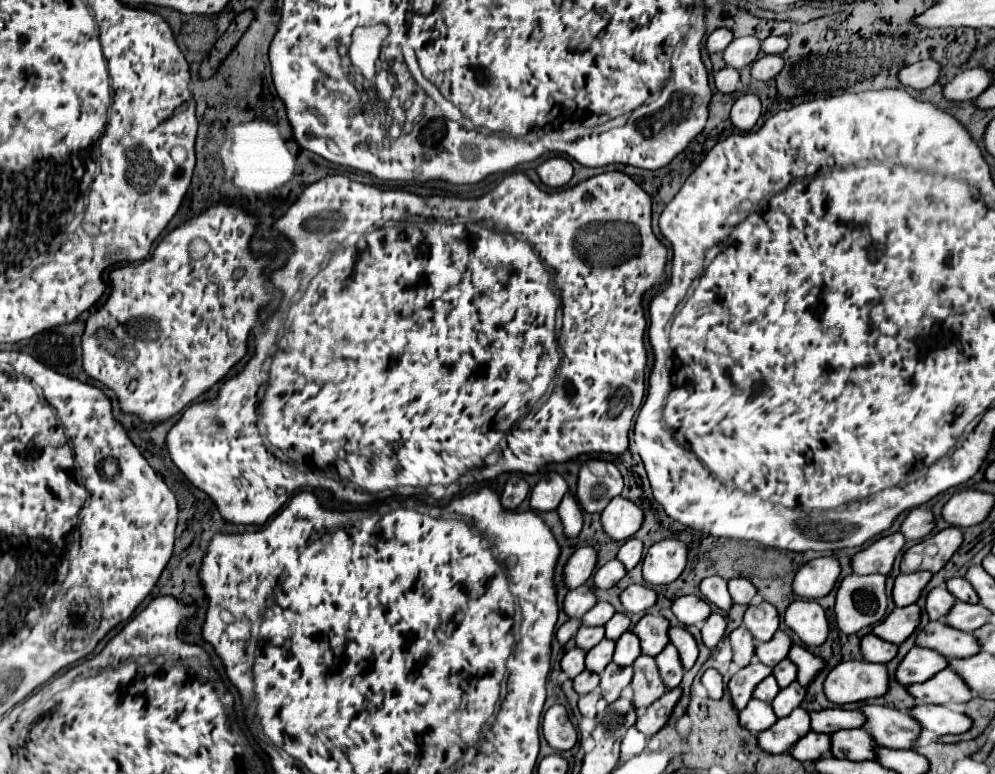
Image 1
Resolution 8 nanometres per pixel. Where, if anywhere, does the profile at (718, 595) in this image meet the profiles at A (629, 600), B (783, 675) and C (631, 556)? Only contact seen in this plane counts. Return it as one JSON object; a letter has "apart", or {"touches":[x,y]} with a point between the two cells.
{"A":"apart","B":"apart","C":"apart"}

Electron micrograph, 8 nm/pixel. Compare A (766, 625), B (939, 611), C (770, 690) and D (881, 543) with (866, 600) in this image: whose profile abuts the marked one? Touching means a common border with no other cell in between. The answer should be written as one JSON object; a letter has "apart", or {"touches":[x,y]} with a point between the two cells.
{"A":"apart","B":"apart","C":"apart","D":{"touches":[869,573]}}

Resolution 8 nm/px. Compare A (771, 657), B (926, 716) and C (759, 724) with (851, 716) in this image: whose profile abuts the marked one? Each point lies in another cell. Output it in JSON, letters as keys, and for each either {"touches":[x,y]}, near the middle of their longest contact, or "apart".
{"A":"apart","B":"apart","C":"apart"}

